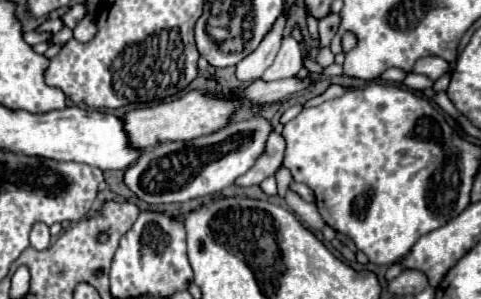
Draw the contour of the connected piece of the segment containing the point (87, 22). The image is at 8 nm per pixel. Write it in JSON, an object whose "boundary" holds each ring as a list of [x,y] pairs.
{"boundary":[[[84,17],[76,27],[74,27],[74,39],[86,43],[94,37],[96,33],[96,25],[94,25],[94,19],[92,17]]]}

